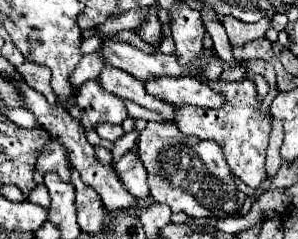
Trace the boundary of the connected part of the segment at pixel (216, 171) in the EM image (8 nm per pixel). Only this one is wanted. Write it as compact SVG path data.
M148 122L146 130L142 130L138 136L138 156L148 172L150 196L156 202L166 202L172 212L184 212L190 218L224 218L236 212L236 186L218 144L194 140L192 136L182 134L174 122Z

